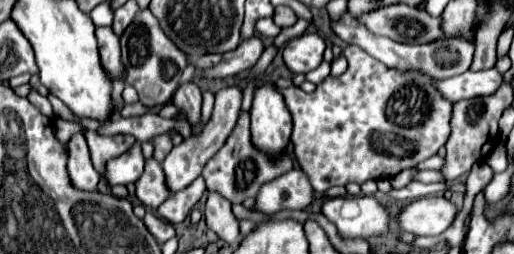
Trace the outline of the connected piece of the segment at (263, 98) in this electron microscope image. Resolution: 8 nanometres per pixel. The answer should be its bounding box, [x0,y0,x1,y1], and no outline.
[250,85,292,157]

